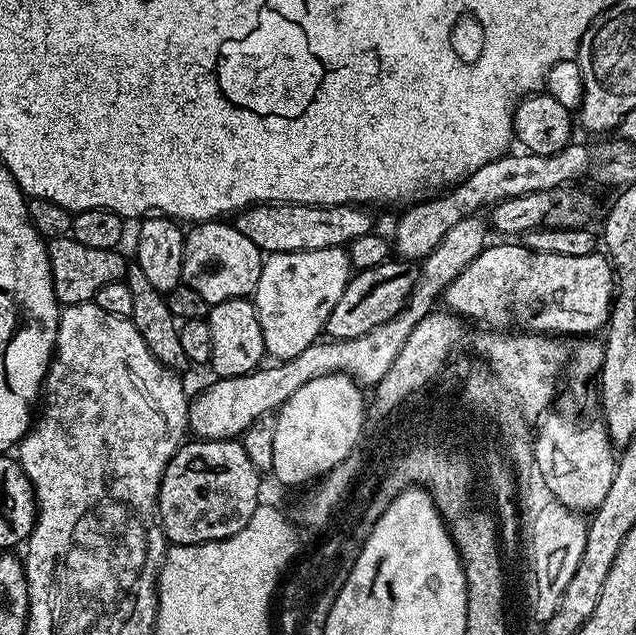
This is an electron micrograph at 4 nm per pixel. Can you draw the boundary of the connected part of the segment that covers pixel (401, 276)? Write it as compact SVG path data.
M386 261L366 271L357 271L350 278L343 289L343 297L335 301L335 309L331 309L331 317L325 323L324 334L330 340L359 337L383 325L383 321L394 319L401 312L401 308L408 304L409 294L417 284L418 268L405 261L393 262Z

